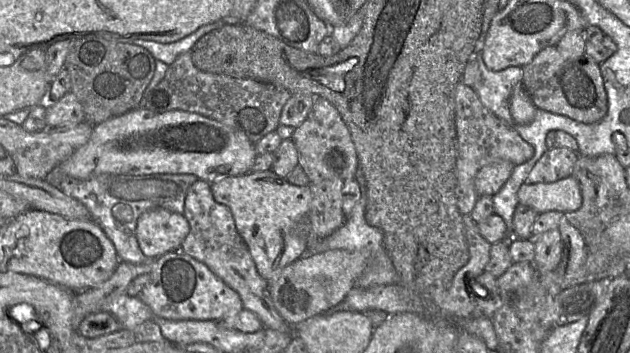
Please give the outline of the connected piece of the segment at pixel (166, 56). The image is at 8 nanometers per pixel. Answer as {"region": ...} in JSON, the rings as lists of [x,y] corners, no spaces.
{"region":[[[221,20],[205,24],[188,36],[172,43],[159,43],[156,41],[142,39],[133,40],[131,43],[147,49],[156,60],[160,60],[167,65],[171,65],[179,55],[189,52],[203,35],[220,28],[223,24],[224,23]]]}

